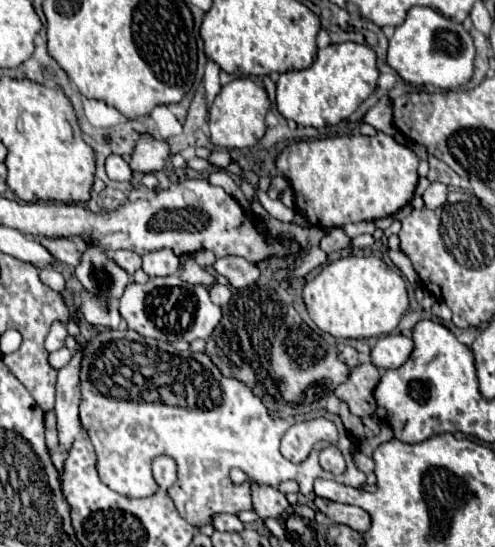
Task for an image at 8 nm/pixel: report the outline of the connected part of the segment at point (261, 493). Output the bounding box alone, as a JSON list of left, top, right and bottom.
[250,481,288,519]

